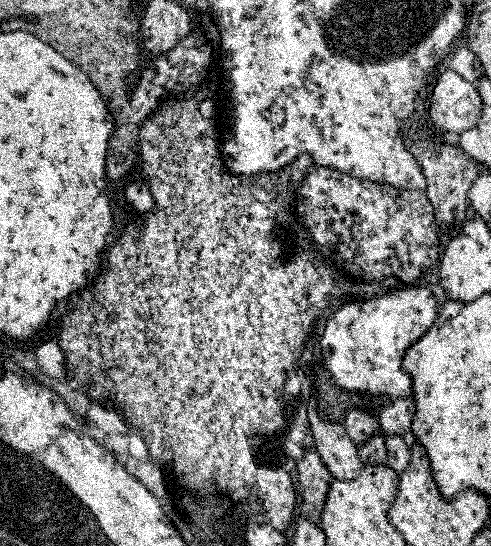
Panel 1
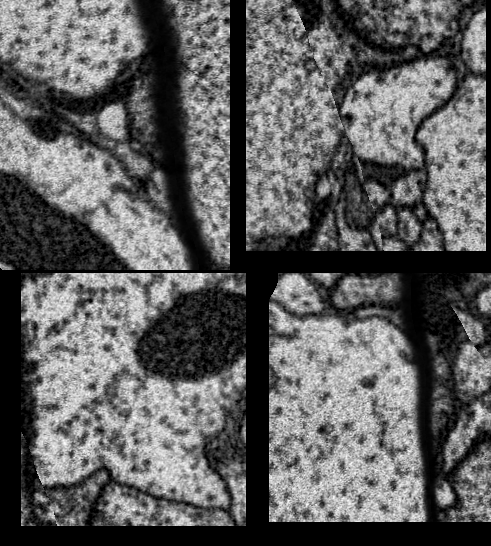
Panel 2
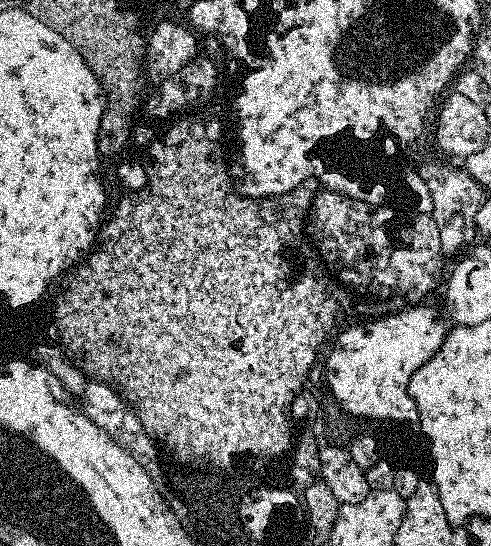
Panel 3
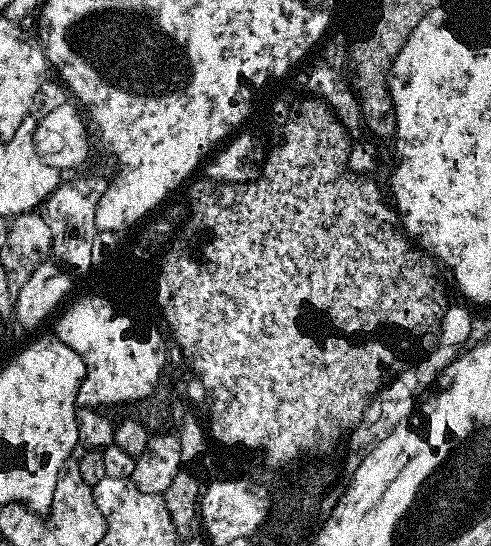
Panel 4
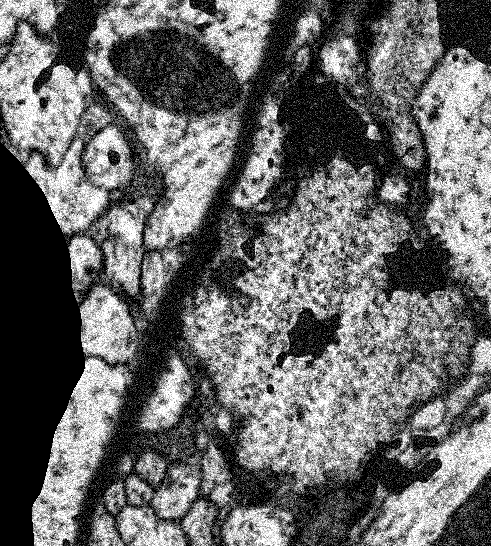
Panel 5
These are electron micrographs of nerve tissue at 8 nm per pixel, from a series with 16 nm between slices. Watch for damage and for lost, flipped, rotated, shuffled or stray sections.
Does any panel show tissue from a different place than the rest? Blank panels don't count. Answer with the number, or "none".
none

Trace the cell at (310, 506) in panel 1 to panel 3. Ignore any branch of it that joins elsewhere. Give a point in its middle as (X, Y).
(324, 508)

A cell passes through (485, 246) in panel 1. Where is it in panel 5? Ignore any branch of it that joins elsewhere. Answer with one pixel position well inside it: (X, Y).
(101, 326)

